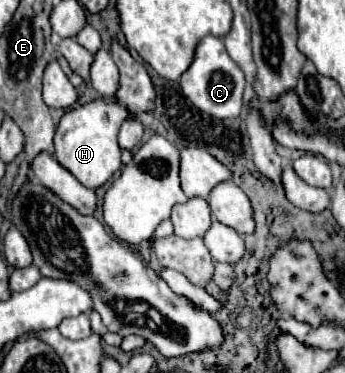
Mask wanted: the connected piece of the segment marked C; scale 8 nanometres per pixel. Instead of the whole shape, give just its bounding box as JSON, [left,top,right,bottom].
[179,35,245,119]

